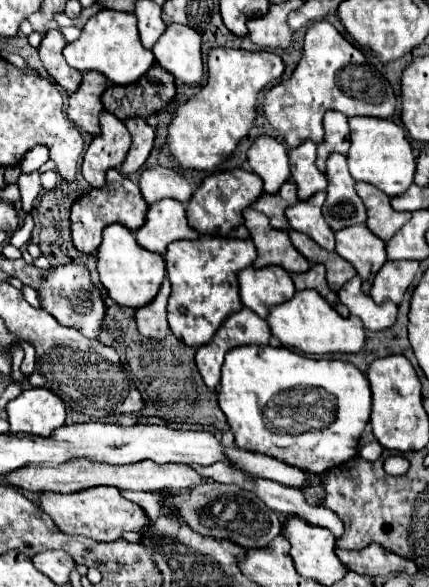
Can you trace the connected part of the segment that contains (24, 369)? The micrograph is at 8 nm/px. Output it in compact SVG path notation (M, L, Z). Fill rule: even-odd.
M23 343L23 351L25 351L25 359L21 363L21 373L25 377L29 377L33 373L33 367L35 367L35 349L31 349L27 343Z

